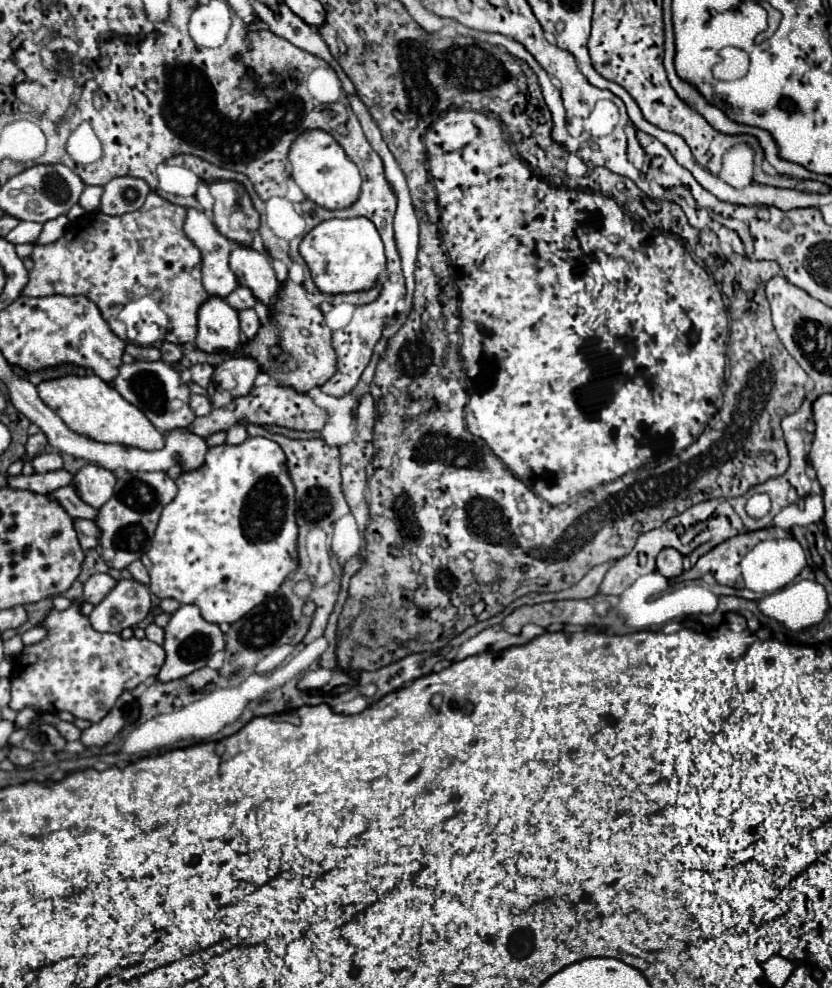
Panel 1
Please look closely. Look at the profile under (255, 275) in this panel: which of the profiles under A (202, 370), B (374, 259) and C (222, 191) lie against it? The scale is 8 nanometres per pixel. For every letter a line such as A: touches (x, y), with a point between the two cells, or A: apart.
A: apart
B: apart
C: touches (243, 245)

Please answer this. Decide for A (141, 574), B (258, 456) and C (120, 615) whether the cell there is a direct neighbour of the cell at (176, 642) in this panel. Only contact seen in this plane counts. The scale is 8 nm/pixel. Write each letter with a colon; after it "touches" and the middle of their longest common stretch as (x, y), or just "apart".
A: apart
B: touches (201, 614)
C: apart

